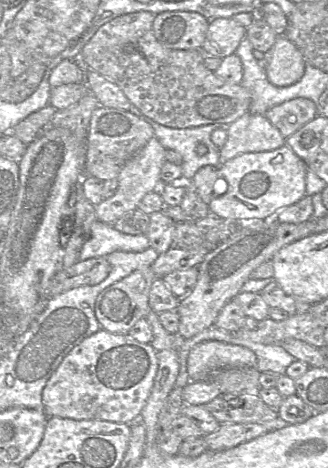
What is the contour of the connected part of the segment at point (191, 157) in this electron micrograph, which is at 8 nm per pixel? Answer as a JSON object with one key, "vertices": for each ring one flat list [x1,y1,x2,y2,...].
{"vertices":[[133,104,129,112,148,123,154,130,155,137,166,148,172,149,182,155,182,163,180,165,182,170,182,181,190,181,196,172,203,166,213,165,219,167,220,165,220,148,211,141,211,133,218,129,226,129,229,125,203,125,189,128,171,128,158,124,149,117,141,113,141,111]]}

